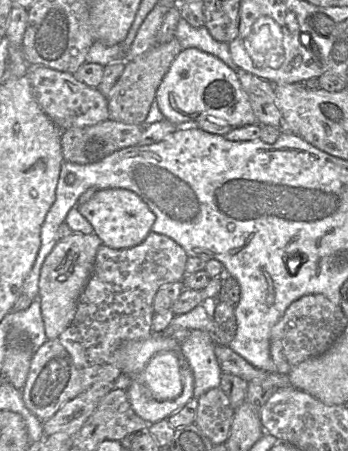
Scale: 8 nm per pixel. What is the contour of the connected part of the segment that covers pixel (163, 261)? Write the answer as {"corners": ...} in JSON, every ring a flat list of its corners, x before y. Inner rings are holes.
{"corners":[[150,232,146,239,131,248,114,249,101,245,88,282,77,301,71,324,55,339,47,340,34,353,27,380,21,390,23,401,42,422,48,420,69,400,97,382,113,384,122,373,116,360,116,351,126,341,144,340,153,333,153,300,158,289,165,284,181,281,186,275,188,255,170,237]]}

